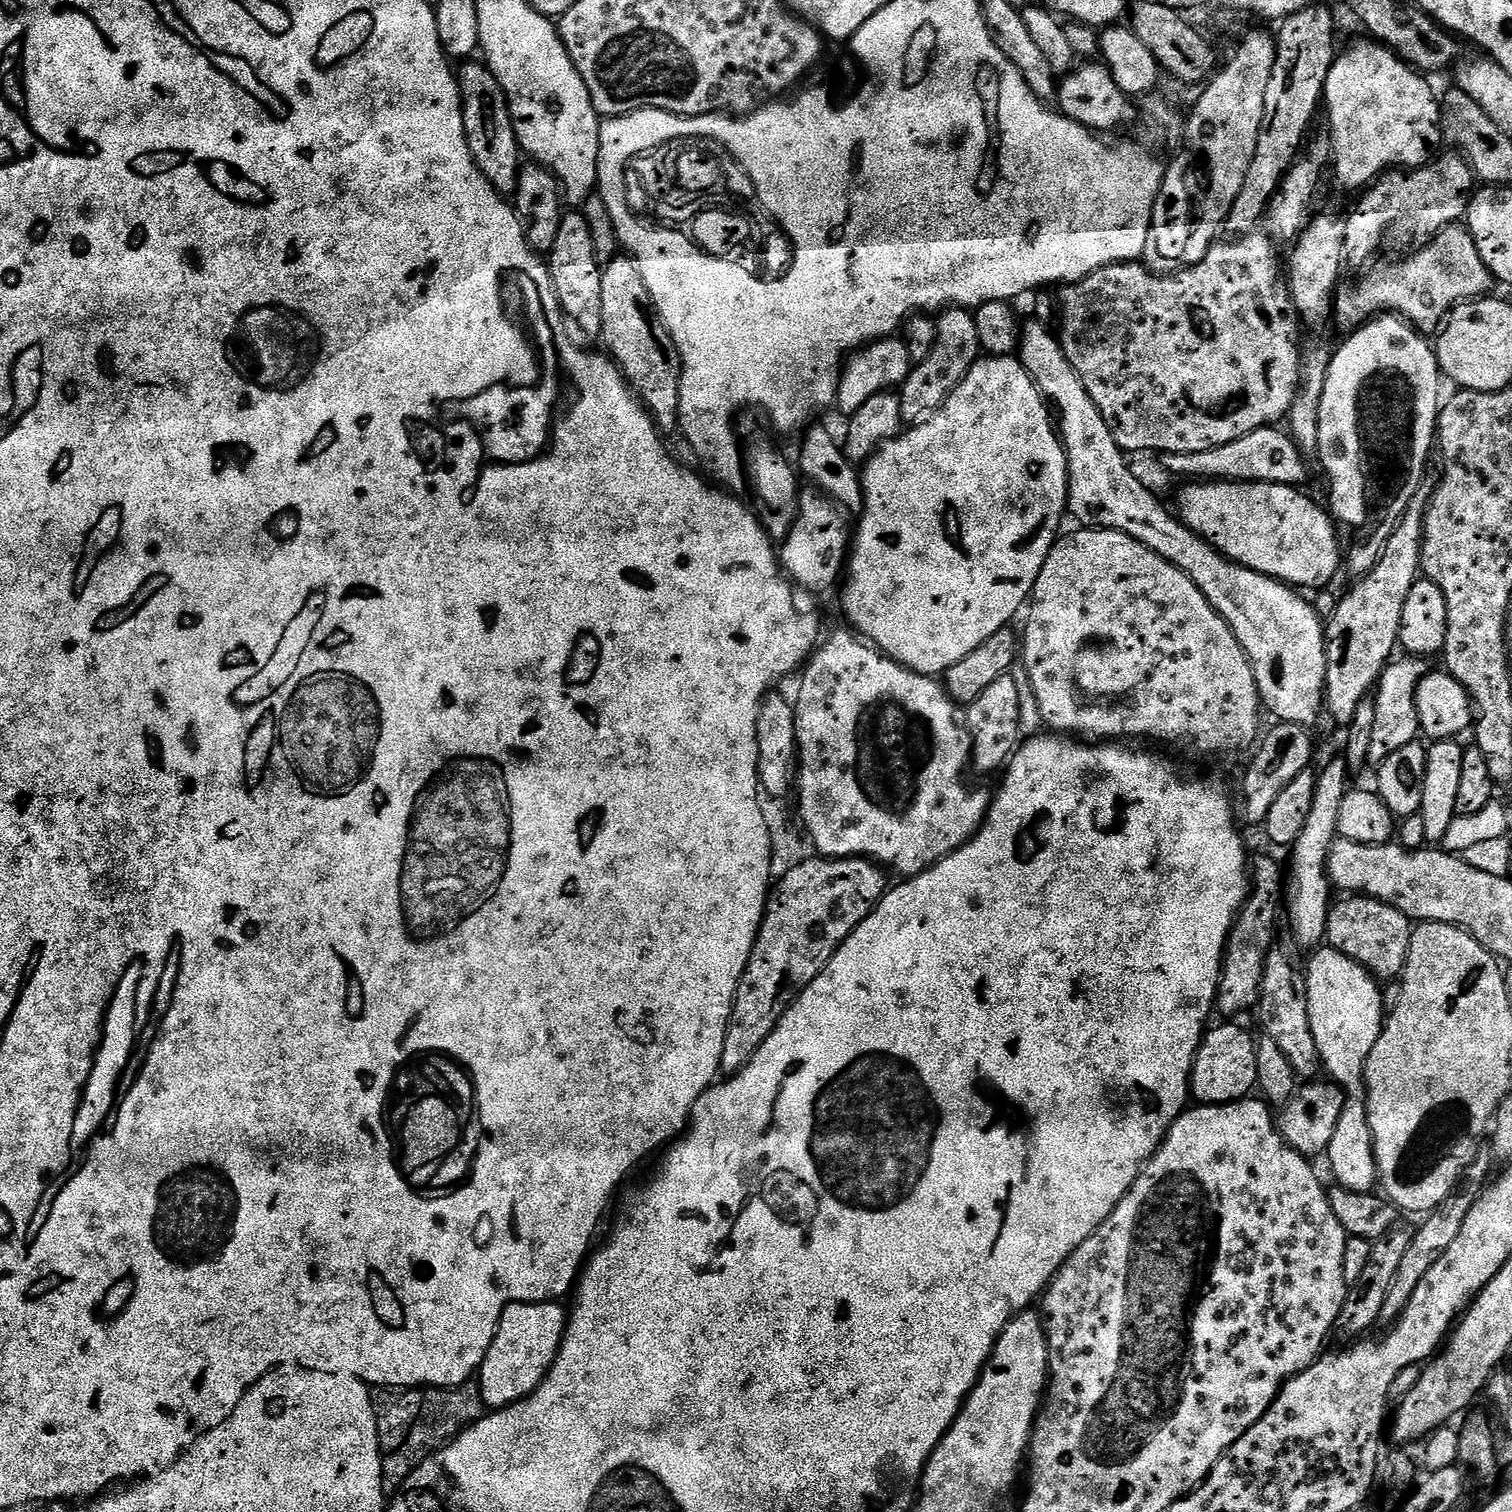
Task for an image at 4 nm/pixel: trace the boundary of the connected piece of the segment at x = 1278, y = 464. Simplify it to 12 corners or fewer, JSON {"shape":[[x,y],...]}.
{"shape":[[1259,428],[1226,446],[1170,452],[1184,478],[1303,485],[1287,431]]}

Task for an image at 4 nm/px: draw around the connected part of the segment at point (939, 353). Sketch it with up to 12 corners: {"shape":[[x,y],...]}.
{"shape":[[943,309],[930,358],[898,388],[915,425],[939,410],[982,356],[969,309]]}

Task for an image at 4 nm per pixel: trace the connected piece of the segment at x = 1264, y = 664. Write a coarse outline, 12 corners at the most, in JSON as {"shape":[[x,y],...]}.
{"shape":[[1064,347],[1018,359],[1058,417],[1068,506],[1182,570],[1248,655],[1260,703],[1311,726],[1326,624],[1191,532],[1128,469]]}

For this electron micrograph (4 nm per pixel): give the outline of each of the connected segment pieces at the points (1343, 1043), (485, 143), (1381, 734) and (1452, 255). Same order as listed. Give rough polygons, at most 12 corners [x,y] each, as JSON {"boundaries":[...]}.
{"boundaries":[[[1337,948],[1306,960],[1310,1030],[1345,1095],[1326,1161],[1372,1192],[1368,1063],[1386,1023],[1376,977]],[[479,59],[458,68],[472,161],[502,194],[522,153],[508,99]],[[1420,658],[1393,659],[1374,689],[1378,766],[1421,735]],[[1467,227],[1409,260],[1369,267],[1334,297],[1351,334],[1377,314],[1435,333],[1487,297],[1490,270]]]}

